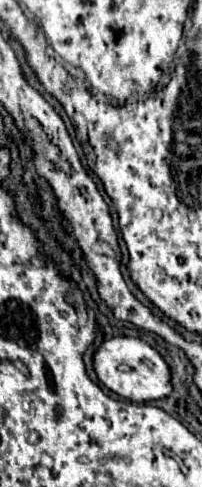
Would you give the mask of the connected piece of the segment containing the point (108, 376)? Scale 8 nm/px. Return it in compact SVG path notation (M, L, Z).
M114 337L104 341L94 355L94 371L110 391L118 393L128 401L156 401L172 393L170 367L162 359L162 355L140 337Z

